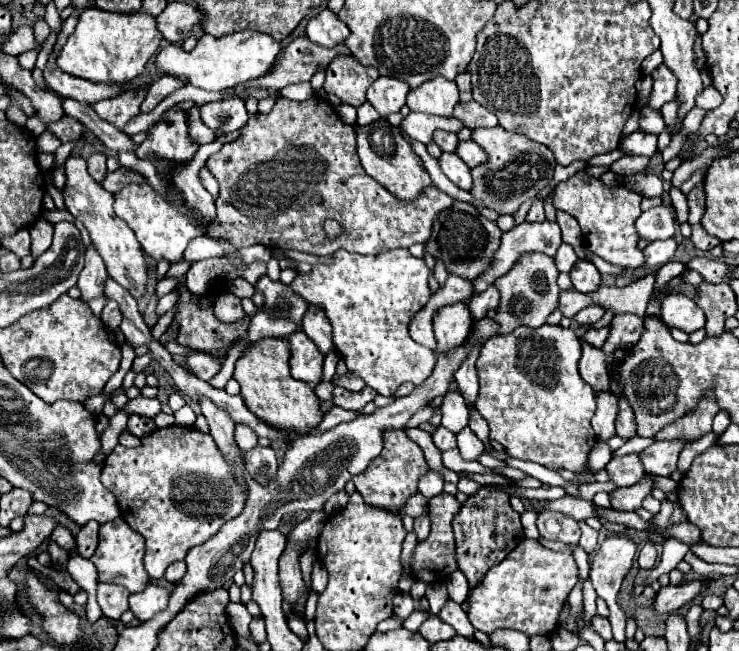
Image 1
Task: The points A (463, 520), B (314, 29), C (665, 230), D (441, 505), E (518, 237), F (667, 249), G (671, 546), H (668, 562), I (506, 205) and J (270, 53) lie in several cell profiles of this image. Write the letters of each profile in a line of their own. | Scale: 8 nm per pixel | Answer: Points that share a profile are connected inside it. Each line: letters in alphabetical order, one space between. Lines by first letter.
A
B
C
D
E
F
G H
I
J

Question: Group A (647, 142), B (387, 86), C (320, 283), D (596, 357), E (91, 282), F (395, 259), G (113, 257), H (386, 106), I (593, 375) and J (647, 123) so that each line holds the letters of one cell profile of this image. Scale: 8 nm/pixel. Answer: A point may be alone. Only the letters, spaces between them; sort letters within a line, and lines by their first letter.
A
B H
C F
D I
E
G
J

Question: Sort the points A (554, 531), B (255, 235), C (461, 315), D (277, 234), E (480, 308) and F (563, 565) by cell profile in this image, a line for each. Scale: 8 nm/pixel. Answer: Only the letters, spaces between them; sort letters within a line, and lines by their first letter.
A
B D
C
E
F

